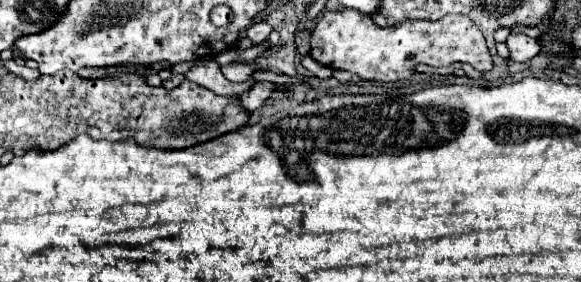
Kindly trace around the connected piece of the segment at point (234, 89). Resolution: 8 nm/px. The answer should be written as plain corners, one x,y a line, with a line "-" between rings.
204,60
196,66
192,66
186,72
186,78
196,82
198,86
204,86
204,88
212,90
214,94
222,94
222,96
242,96
254,86
252,80
242,82
242,84
234,84
234,82
226,80
224,74
220,72
220,64
216,64
214,60

